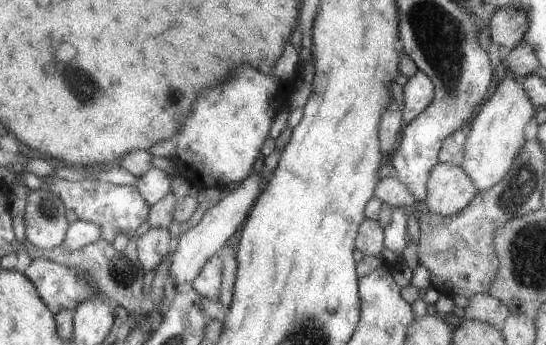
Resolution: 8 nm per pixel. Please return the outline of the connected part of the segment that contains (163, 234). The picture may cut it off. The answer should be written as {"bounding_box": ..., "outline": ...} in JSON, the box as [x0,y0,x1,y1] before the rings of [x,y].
{"bounding_box":[137,227,175,271],"outline":[[[152,227],[137,239],[138,260],[145,271],[154,270],[168,253],[175,241],[166,227]]]}

